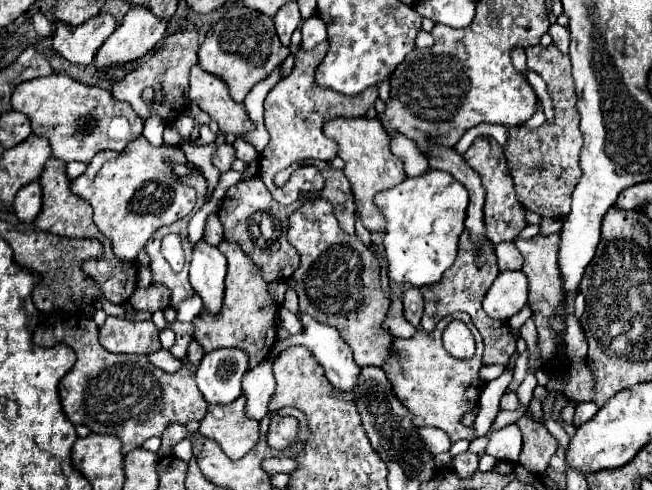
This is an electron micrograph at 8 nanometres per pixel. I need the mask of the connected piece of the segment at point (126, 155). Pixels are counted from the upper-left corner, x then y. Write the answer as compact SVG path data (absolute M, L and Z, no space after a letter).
M140 136L130 142L124 152L100 152L88 164L86 172L70 182L70 190L92 206L94 224L112 242L112 250L122 262L134 262L138 252L160 226L188 216L196 204L194 188L176 184L170 178L172 168L164 164L166 158L180 164L186 162L180 146L164 144L156 148Z

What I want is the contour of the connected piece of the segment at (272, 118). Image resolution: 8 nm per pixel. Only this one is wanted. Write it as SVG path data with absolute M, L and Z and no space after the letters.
M320 42L310 52L298 50L296 68L292 70L292 74L282 78L264 100L264 126L270 134L270 142L260 152L258 176L270 192L274 190L274 174L288 168L290 164L304 160L330 162L336 156L336 142L326 138L322 132L326 120L336 116L366 116L366 110L374 106L378 98L376 88L366 88L366 92L360 92L358 96L342 96L340 92L330 92L330 88L318 88L318 84L314 84L314 72L318 64L324 60L326 48L328 42Z

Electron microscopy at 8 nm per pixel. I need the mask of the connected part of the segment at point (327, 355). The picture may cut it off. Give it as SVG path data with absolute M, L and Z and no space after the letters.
M302 314L300 320L302 320L302 326L304 326L304 332L302 332L302 334L291 335L290 338L285 340L276 341L271 350L272 355L278 356L283 350L288 348L288 346L306 346L306 348L314 354L314 358L322 364L322 368L324 368L326 378L330 380L330 384L332 384L336 390L340 390L340 392L350 392L350 390L354 388L354 384L358 382L358 372L360 372L360 366L354 364L350 346L342 340L342 336L338 334L336 328L326 326L326 324L320 324L320 322L316 322L314 318L310 318L308 314Z

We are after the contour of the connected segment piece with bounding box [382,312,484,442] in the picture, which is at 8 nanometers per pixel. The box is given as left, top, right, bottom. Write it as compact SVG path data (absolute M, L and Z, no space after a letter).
M458 312L450 317L452 320L462 320L470 328L470 332L476 340L476 352L474 352L476 356L472 360L452 358L444 350L442 333L449 324L449 316L446 316L436 324L430 334L426 334L426 332L420 334L420 330L418 330L408 340L394 338L394 342L390 346L390 356L386 358L386 364L382 368L384 368L386 378L390 380L390 384L394 388L394 394L398 396L398 400L402 400L402 404L414 416L414 424L416 426L440 428L448 434L448 438L452 442L456 442L456 440L462 440L462 438L472 440L472 436L474 436L474 428L462 426L460 418L478 404L478 396L480 396L480 388L482 388L482 380L478 378L478 368L482 366L480 358L482 358L482 352L484 352L484 344L482 344L480 332L472 324L468 314Z

